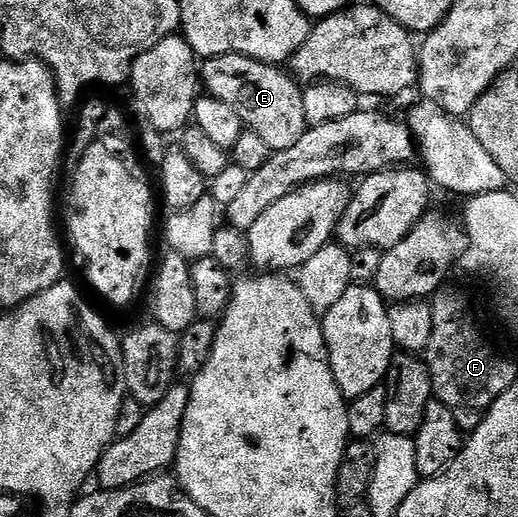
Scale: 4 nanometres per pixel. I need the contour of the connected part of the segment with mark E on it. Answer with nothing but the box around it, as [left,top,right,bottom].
[202,54,310,152]

